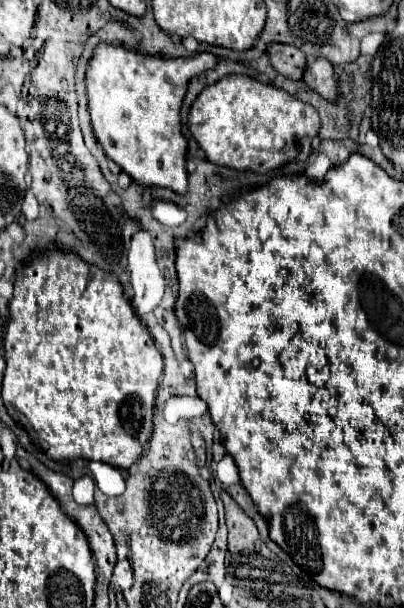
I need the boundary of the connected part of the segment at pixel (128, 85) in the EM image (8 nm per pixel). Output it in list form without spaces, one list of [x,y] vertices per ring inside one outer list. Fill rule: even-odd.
[[[98,43],[90,57],[86,69],[86,97],[88,97],[88,113],[92,119],[94,135],[102,145],[104,153],[120,165],[136,183],[168,187],[176,193],[186,193],[188,177],[186,177],[186,139],[180,133],[180,105],[186,93],[186,85],[190,77],[200,75],[202,71],[214,69],[218,57],[212,53],[196,53],[194,57],[156,57],[146,55],[136,49],[126,49],[122,45]]]

